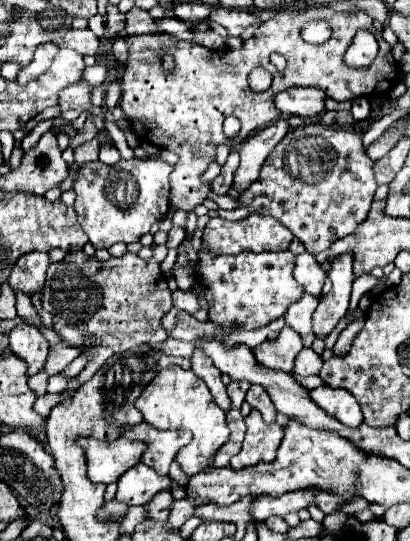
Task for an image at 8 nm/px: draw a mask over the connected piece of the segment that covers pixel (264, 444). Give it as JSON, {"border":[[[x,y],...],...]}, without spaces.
{"border":[[[257,410],[245,418],[247,434],[243,440],[243,448],[237,456],[231,458],[231,468],[247,468],[255,466],[257,462],[271,462],[277,454],[277,448],[283,438],[283,428],[279,424],[265,424]]]}

